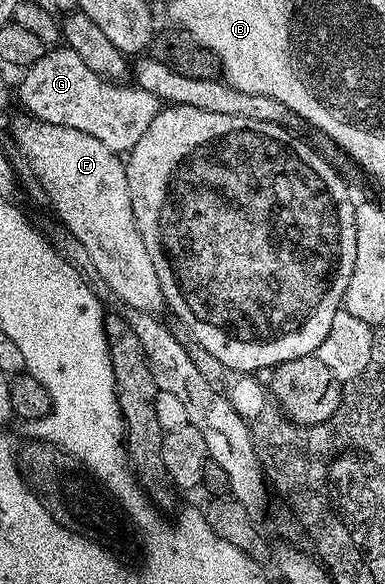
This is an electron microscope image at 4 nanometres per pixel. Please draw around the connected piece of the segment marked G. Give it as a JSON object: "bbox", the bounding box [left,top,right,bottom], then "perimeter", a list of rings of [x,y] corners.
{"bbox":[16,47,160,155],"perimeter":[[[68,47],[51,48],[40,60],[32,63],[25,70],[22,82],[16,85],[16,101],[27,109],[29,116],[35,121],[43,121],[45,125],[72,127],[76,131],[84,131],[84,135],[92,135],[92,139],[100,139],[104,147],[119,155],[129,154],[136,143],[140,143],[140,135],[148,131],[148,123],[156,119],[160,102],[156,95],[148,95],[148,91],[135,87],[130,83],[115,83],[101,77],[96,71],[84,67],[84,59],[76,55]]]}

